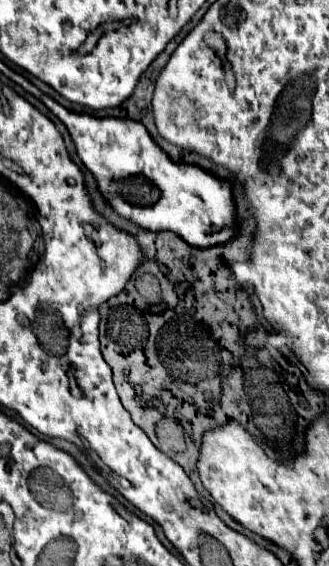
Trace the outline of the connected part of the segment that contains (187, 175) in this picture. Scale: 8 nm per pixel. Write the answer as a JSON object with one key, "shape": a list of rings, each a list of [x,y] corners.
{"shape":[[[39,93],[39,99],[65,127],[69,125],[79,159],[91,171],[115,213],[147,231],[173,231],[193,247],[211,247],[233,237],[235,207],[227,181],[219,181],[199,167],[171,163],[137,121],[71,113],[43,93]]]}

